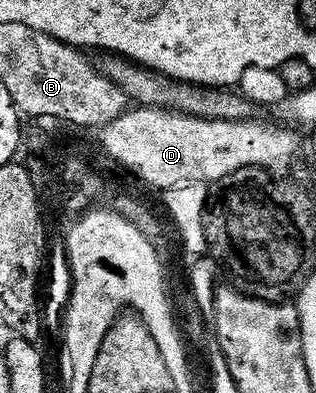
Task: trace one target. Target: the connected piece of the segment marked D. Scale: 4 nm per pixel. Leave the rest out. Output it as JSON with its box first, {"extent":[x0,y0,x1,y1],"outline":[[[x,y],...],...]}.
{"extent":[98,106,300,190],"outline":[[[134,106],[103,125],[98,135],[114,161],[136,170],[148,185],[165,190],[184,183],[213,184],[238,168],[274,170],[297,154],[300,142],[292,131],[250,121],[206,119],[171,109]]]}

